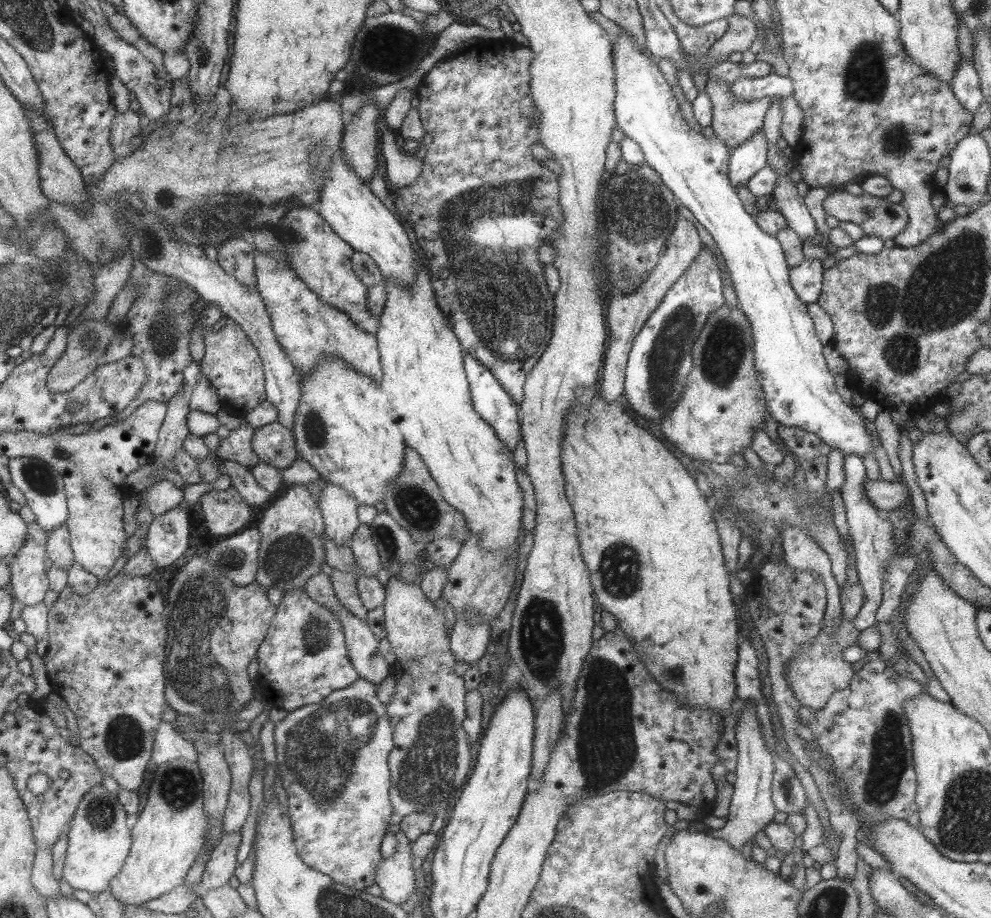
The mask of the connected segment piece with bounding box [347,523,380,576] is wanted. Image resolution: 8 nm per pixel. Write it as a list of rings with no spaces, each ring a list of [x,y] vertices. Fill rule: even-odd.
[[[360,523],[347,545],[353,553],[357,567],[363,573],[375,576],[380,567],[380,560],[377,549],[371,540],[369,527]]]

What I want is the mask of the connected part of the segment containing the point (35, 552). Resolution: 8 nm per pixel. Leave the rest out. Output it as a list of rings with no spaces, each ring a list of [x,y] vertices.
[[[29,523],[28,526],[27,541],[13,559],[13,563],[9,564],[9,570],[11,572],[11,585],[17,602],[35,606],[43,603],[47,594],[51,593],[49,578],[47,578],[47,566],[45,566],[45,558],[48,556],[48,539],[47,531],[39,523]]]

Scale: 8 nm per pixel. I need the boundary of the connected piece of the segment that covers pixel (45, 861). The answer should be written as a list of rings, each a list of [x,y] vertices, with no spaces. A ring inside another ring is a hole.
[[[52,848],[38,850],[36,860],[32,872],[32,882],[37,886],[39,893],[45,896],[45,899],[59,899],[62,894],[60,882],[55,875],[55,857]]]

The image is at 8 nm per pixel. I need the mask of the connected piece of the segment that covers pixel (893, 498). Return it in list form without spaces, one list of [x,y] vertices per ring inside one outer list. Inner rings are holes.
[[[867,479],[863,491],[865,491],[867,499],[871,501],[871,505],[877,509],[881,516],[895,508],[910,504],[908,489],[899,479],[891,482],[885,482],[881,479],[878,481]]]

